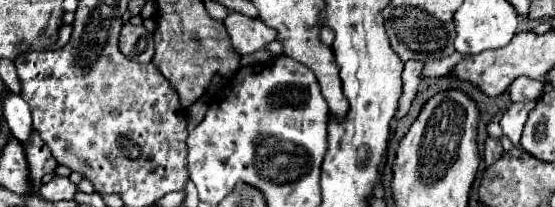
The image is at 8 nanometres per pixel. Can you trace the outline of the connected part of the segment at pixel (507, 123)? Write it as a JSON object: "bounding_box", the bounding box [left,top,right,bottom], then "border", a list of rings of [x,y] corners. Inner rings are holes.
{"bounding_box":[499,103,535,147],"border":[[[513,103],[505,111],[505,115],[501,117],[501,121],[499,121],[499,125],[503,129],[503,135],[507,135],[513,141],[515,147],[519,145],[519,137],[523,133],[523,125],[525,125],[527,115],[529,115],[529,111],[533,107],[535,107],[535,103]]]}

